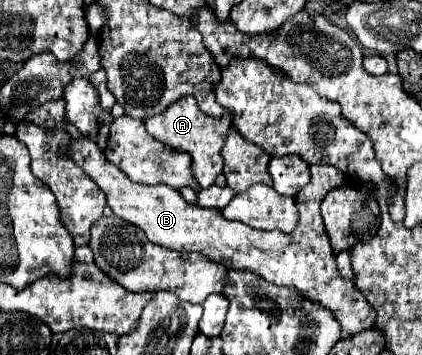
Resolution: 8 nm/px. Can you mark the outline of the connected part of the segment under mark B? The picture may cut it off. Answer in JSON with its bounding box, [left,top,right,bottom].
[23,98,375,336]

